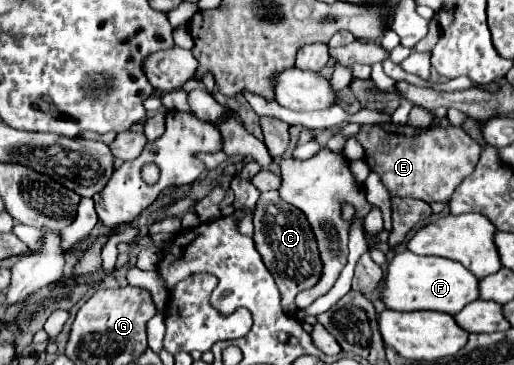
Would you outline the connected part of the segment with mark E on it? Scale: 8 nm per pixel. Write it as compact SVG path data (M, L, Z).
M365 124L355 138L365 148L369 168L381 176L391 196L411 196L423 202L449 202L457 186L475 170L481 154L481 146L461 128Z

